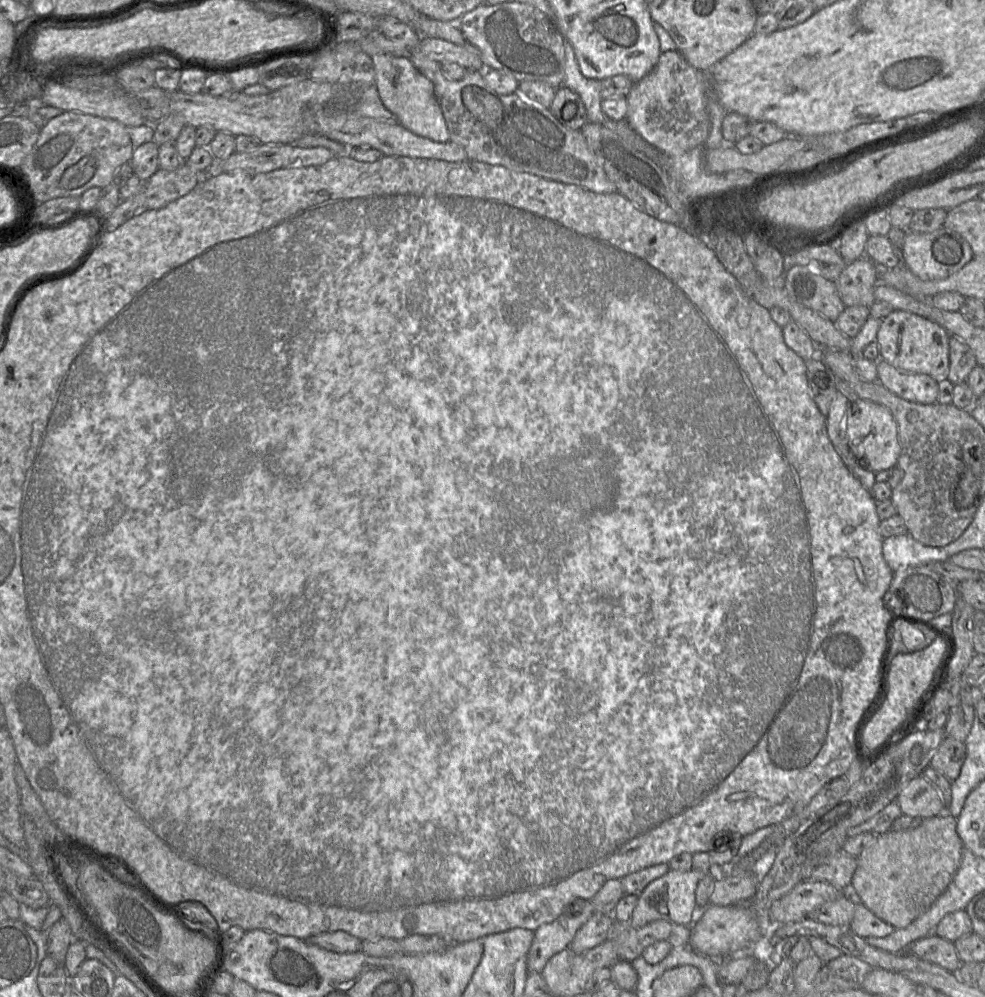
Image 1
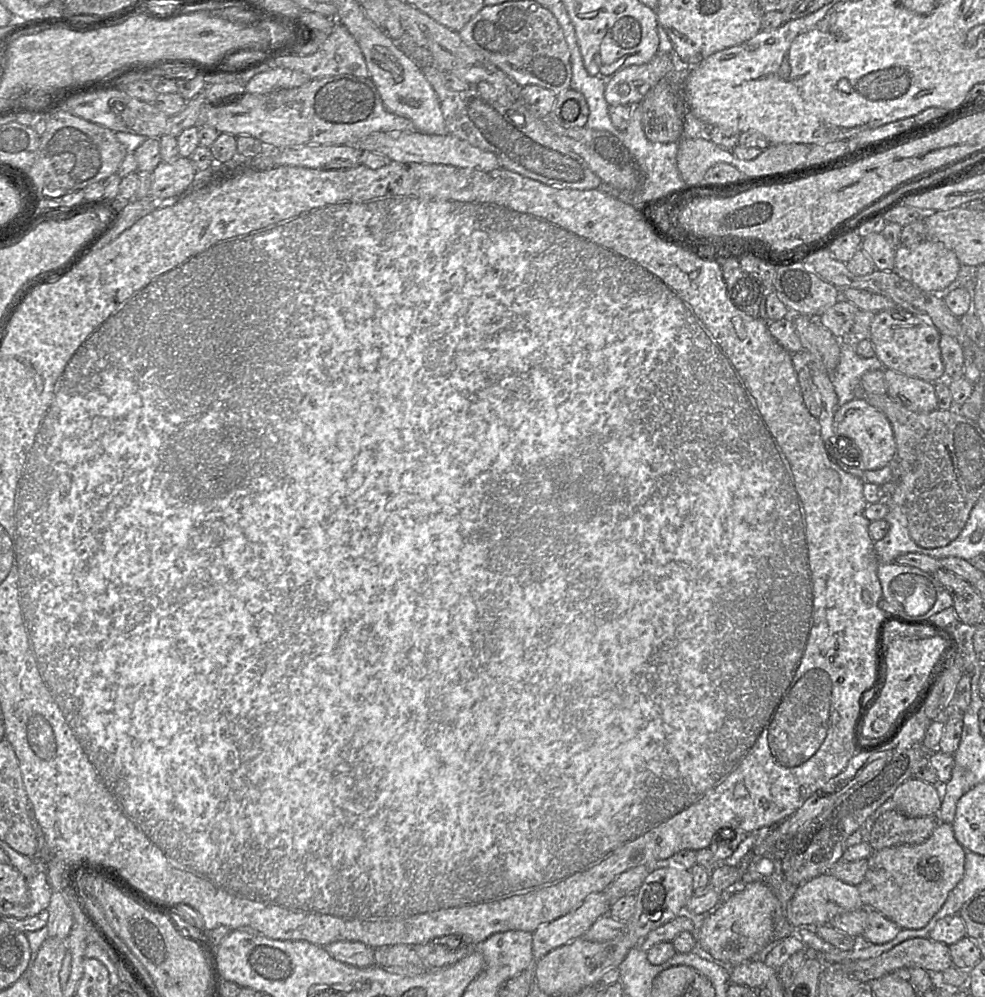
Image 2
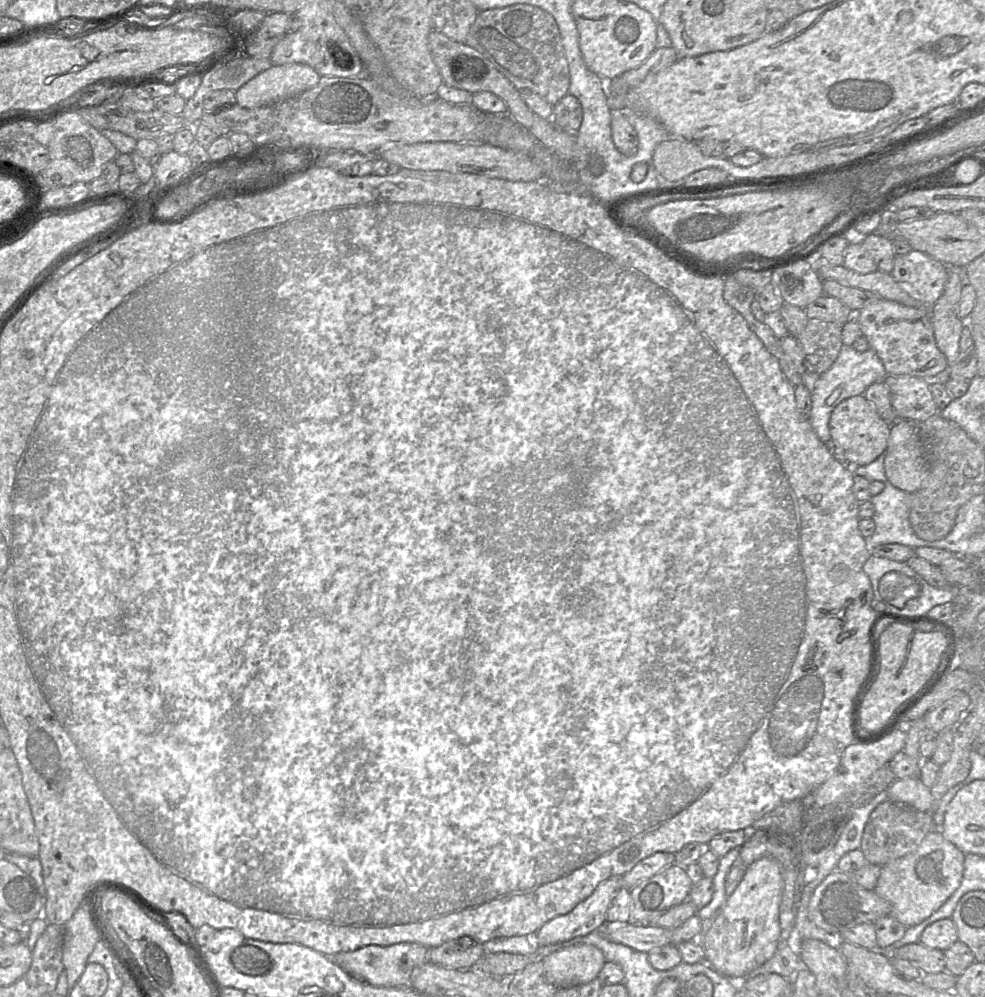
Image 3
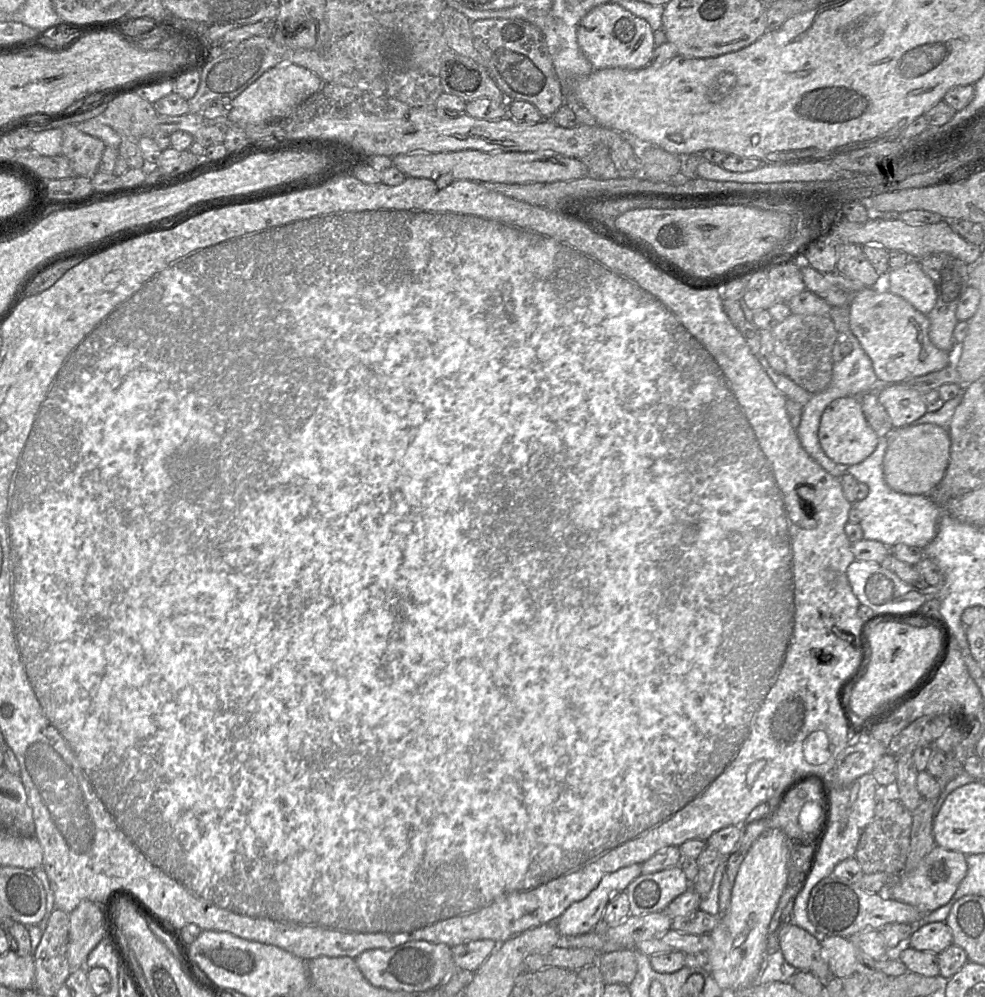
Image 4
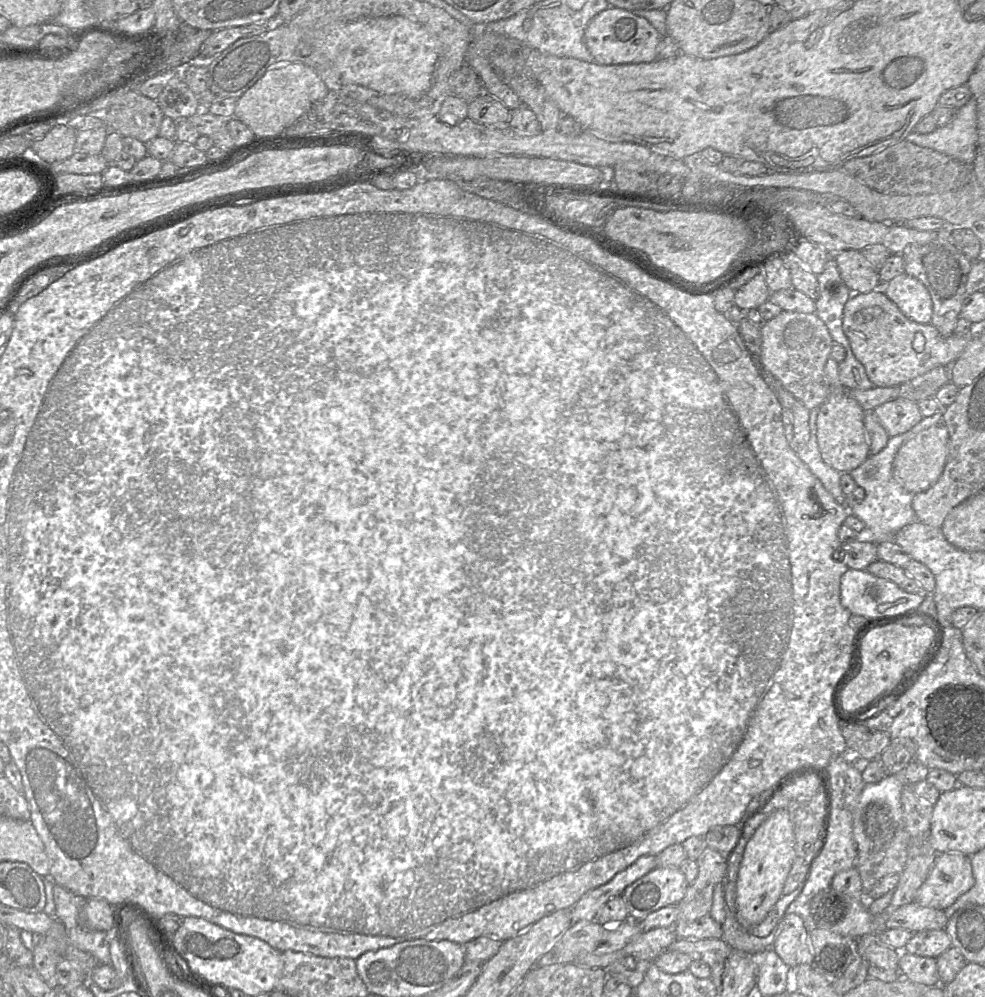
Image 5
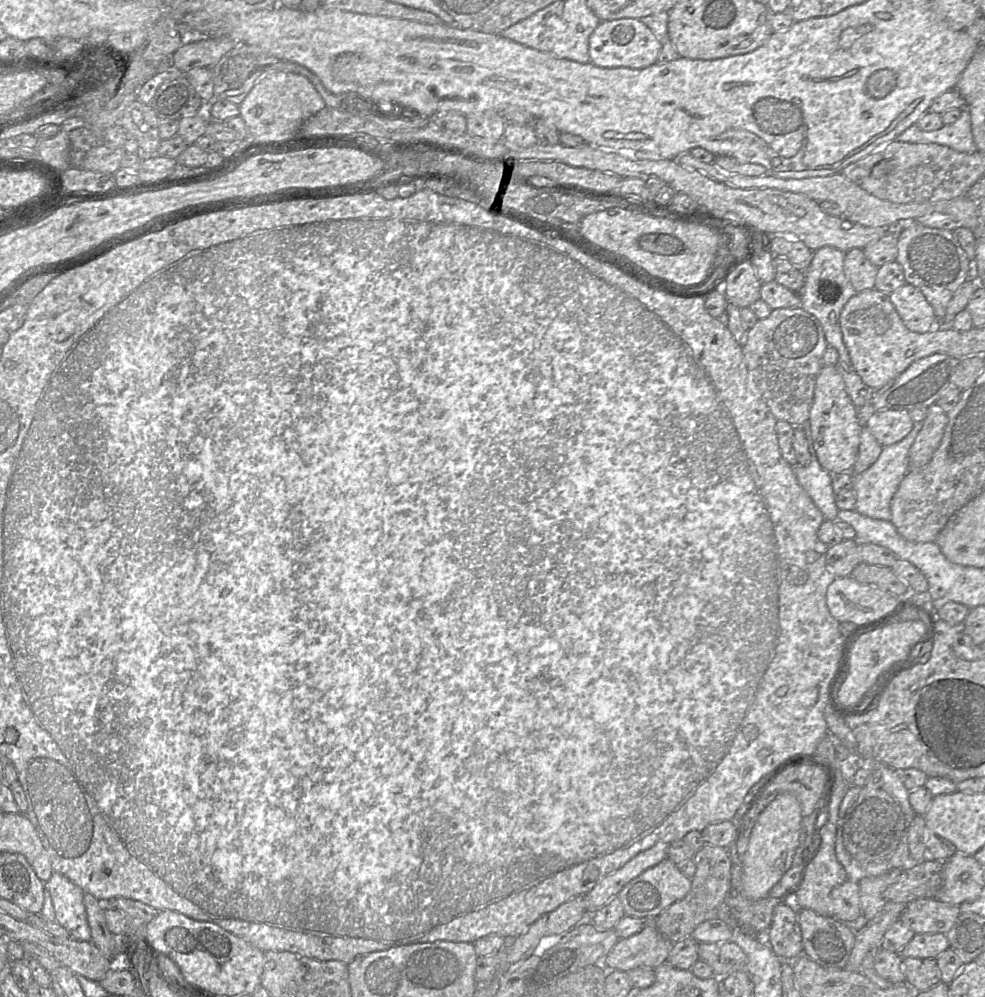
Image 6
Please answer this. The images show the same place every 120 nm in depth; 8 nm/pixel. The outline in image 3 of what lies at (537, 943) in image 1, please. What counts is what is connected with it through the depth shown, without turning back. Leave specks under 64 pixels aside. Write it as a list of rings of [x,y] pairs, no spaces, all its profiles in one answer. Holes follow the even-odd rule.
[[[613,876],[601,882],[593,893],[573,910],[545,923],[536,932],[538,944],[555,944],[600,930],[606,923],[608,908],[623,886],[622,876]]]

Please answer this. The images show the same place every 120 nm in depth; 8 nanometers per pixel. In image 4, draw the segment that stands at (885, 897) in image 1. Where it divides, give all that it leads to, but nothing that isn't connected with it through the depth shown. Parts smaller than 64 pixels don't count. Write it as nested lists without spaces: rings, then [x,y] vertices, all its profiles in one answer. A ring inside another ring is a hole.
[[[935,845],[914,870],[896,876],[896,883],[888,890],[887,897],[909,904],[923,914],[931,913],[952,899],[967,870],[966,855]]]

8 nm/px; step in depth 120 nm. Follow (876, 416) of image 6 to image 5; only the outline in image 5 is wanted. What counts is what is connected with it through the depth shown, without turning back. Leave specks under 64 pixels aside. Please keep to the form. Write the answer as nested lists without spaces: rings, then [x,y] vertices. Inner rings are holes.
[[[903,398],[885,402],[873,411],[889,437],[906,433],[923,419],[918,403]]]

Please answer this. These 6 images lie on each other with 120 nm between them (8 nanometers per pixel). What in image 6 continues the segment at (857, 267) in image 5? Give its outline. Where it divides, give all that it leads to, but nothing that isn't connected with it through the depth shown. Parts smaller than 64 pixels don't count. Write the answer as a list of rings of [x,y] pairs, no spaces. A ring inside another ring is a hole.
[[[852,248],[845,253],[844,271],[856,293],[874,288],[877,270],[878,267],[867,259],[863,249]]]

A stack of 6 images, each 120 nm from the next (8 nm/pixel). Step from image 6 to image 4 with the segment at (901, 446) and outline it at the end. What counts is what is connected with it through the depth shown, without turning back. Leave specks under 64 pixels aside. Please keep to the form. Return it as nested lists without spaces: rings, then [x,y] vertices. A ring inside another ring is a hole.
[[[887,438],[880,439],[869,457],[859,464],[847,467],[845,471],[869,487],[869,494],[865,499],[852,503],[852,506],[860,512],[863,539],[877,540],[888,547],[904,543],[924,548],[937,534],[938,521],[944,513],[944,507],[934,502],[931,496],[903,494],[887,485],[883,473],[883,460],[887,447]]]

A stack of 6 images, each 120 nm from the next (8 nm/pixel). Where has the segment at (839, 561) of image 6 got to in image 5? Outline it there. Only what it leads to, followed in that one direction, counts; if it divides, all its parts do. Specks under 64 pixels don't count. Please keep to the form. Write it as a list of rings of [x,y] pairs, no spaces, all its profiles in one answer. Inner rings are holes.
[[[859,536],[852,542],[841,544],[833,553],[835,560],[843,562],[849,569],[864,570],[877,557],[877,544],[867,536]]]

